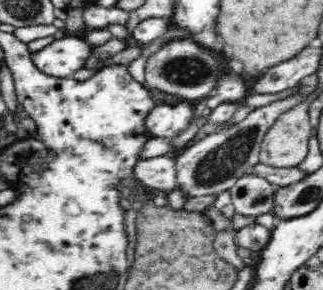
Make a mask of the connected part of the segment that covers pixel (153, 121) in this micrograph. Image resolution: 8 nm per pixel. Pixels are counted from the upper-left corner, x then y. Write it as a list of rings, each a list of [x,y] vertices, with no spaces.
[[[188,103],[157,106],[146,119],[146,128],[152,136],[180,137],[195,120],[195,108]]]

